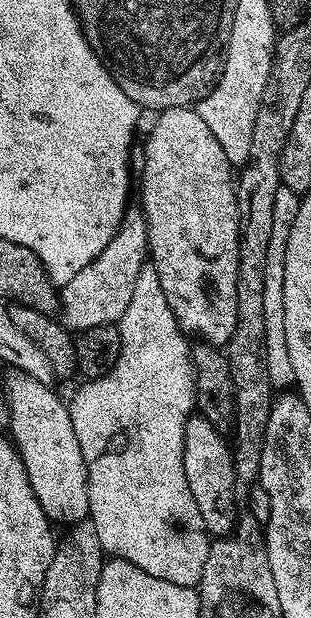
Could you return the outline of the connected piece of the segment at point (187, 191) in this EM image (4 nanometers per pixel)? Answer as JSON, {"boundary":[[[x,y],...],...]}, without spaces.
{"boundary":[[[178,106],[158,111],[155,123],[147,134],[147,143],[143,146],[143,203],[141,209],[147,221],[147,248],[150,265],[157,272],[157,280],[165,292],[165,300],[177,320],[184,335],[202,340],[211,346],[226,347],[229,336],[233,336],[233,328],[237,328],[237,280],[239,279],[239,213],[237,212],[236,175],[231,162],[225,156],[225,148],[217,144],[217,136],[209,132],[209,124],[201,120],[198,109],[190,106]]]}

